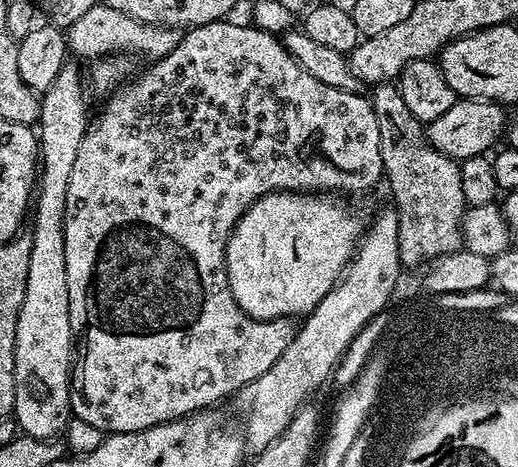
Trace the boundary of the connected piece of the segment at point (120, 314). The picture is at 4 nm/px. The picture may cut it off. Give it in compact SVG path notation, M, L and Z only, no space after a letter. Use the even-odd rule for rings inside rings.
M224 19L188 28L176 40L169 55L152 60L151 66L140 77L132 76L126 84L110 94L112 97L104 103L99 117L90 118L81 147L77 147L77 160L69 175L69 191L65 191L63 216L69 323L77 342L77 368L71 383L70 406L74 420L97 427L104 435L145 431L166 421L198 414L195 413L198 409L207 409L227 396L230 398L238 394L241 387L265 375L265 371L269 371L269 367L281 359L283 349L289 347L291 338L297 332L296 326L287 319L272 324L247 316L247 312L231 299L231 285L227 282L227 240L231 238L243 212L256 199L276 191L331 191L335 185L335 169L347 173L347 189L351 193L363 193L373 188L384 176L381 131L377 127L377 115L373 115L370 100L364 94L362 97L359 91L329 87L329 83L313 79L305 67L295 62L295 56L276 34L248 25L234 25L231 19Z

